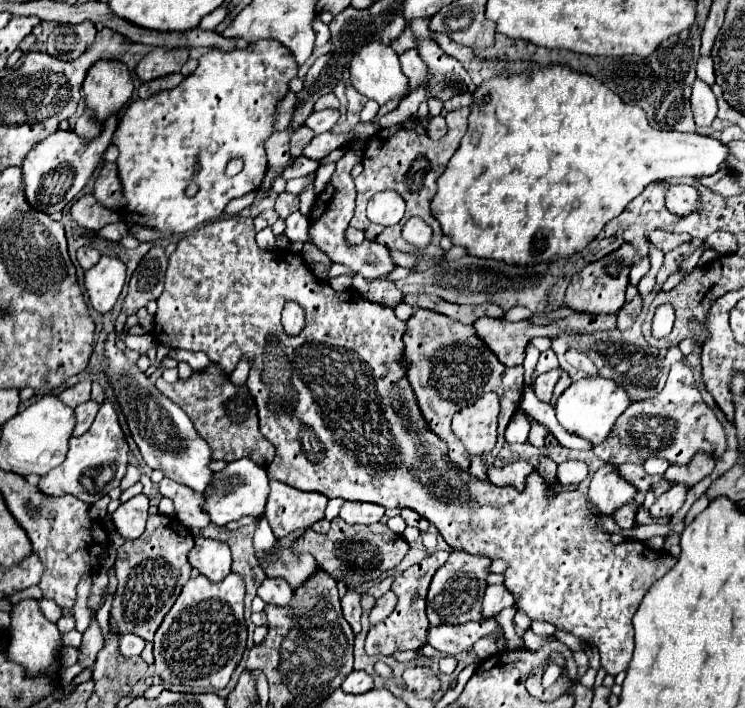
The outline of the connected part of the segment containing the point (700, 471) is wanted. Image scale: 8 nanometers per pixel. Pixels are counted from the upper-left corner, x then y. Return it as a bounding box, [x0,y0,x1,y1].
[664,456,714,488]

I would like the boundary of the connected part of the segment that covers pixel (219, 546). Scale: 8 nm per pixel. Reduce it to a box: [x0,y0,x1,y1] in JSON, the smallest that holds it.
[188,536,230,582]

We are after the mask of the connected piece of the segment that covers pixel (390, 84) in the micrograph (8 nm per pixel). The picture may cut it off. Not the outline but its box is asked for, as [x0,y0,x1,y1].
[350,42,410,106]

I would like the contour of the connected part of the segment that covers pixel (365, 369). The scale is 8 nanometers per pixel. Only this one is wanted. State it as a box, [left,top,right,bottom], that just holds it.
[154,216,676,674]

